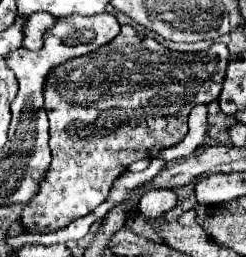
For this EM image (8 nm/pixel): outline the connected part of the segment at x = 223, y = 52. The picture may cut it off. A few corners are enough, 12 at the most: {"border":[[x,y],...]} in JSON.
{"border":[[131,25],[49,73],[31,233],[89,215],[219,97],[229,49]]}

